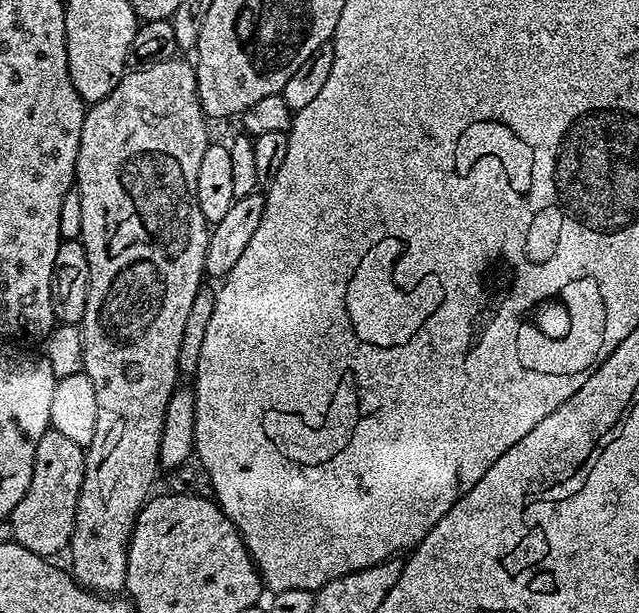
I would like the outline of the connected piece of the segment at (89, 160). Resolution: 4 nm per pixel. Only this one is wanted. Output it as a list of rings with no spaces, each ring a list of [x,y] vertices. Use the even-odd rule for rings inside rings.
[[[182,58],[157,62],[136,67],[128,71],[117,82],[113,94],[101,98],[84,111],[81,126],[81,146],[77,150],[77,166],[75,167],[74,191],[81,198],[81,230],[80,237],[85,246],[85,254],[89,258],[89,294],[85,302],[85,314],[81,331],[83,334],[83,372],[93,382],[93,390],[97,390],[97,431],[93,433],[93,442],[86,448],[85,474],[81,494],[77,498],[77,514],[69,545],[71,565],[69,571],[77,583],[91,592],[100,594],[119,594],[127,586],[127,547],[131,541],[131,531],[135,528],[137,514],[143,509],[152,495],[151,487],[155,484],[155,475],[161,472],[159,451],[161,450],[161,434],[165,422],[165,410],[169,406],[169,398],[181,380],[177,354],[181,351],[181,334],[185,334],[185,322],[189,318],[189,309],[193,306],[193,298],[197,298],[197,290],[205,284],[205,250],[209,225],[201,214],[201,206],[197,202],[197,170],[201,167],[201,157],[209,143],[207,127],[209,121],[203,113],[203,107],[197,94],[197,78],[195,69]]]

